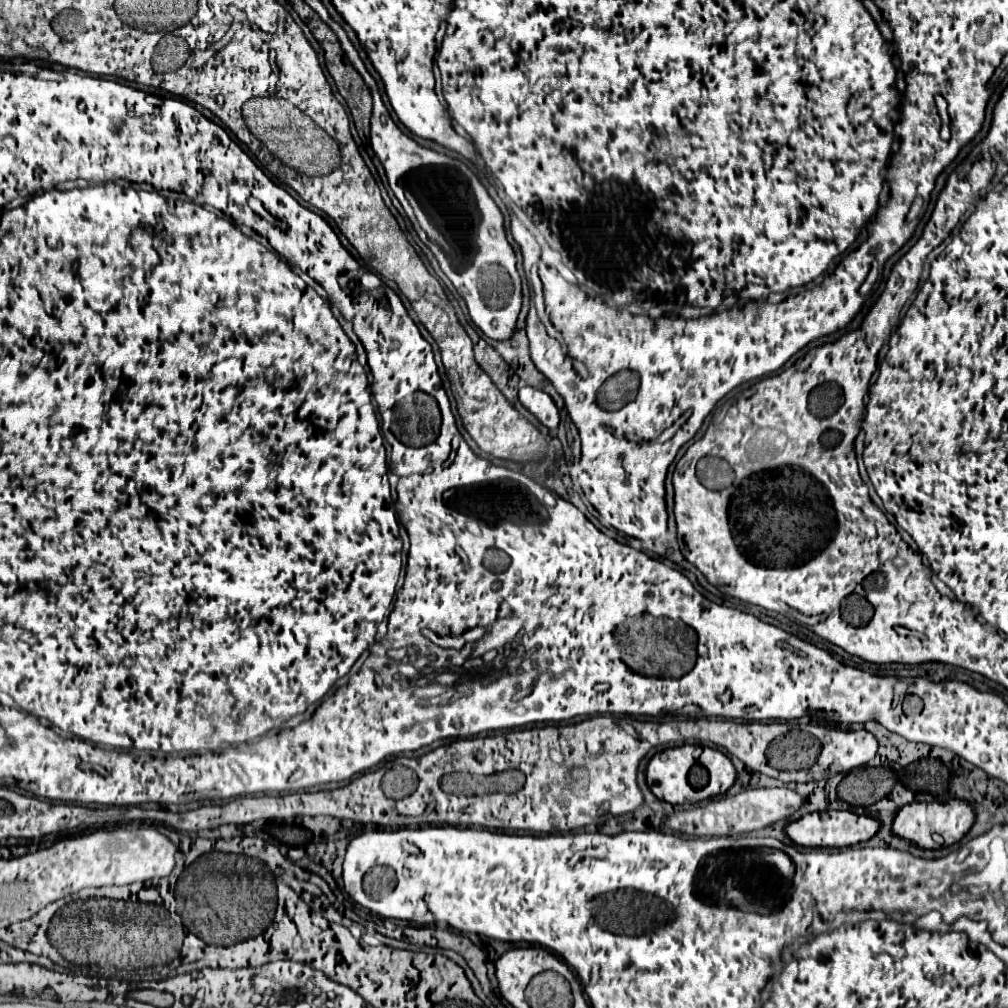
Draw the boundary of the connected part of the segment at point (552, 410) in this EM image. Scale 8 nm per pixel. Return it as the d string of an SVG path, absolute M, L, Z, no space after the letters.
M522 387L520 389L520 403L532 413L536 415L536 419L548 427L550 431L556 431L558 427L558 421L560 421L560 415L558 415L558 409L552 401L552 397L540 389L534 389L534 387Z

